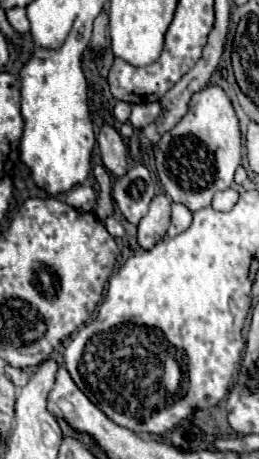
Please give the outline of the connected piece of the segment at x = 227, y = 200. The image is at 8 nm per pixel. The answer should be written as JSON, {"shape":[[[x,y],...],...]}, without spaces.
{"shape":[[[229,188],[229,190],[223,190],[223,192],[217,192],[213,196],[213,208],[215,210],[221,210],[221,212],[229,212],[239,200],[239,192],[235,188]]]}

